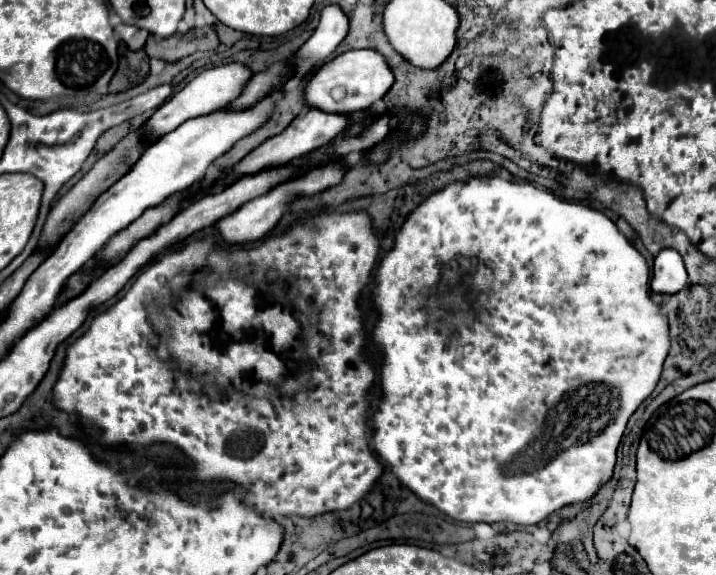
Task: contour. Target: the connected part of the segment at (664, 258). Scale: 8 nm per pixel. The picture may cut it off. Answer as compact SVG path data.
M662 249L656 255L652 267L652 281L650 281L652 293L672 295L684 289L686 285L688 285L688 275L682 259L674 249Z

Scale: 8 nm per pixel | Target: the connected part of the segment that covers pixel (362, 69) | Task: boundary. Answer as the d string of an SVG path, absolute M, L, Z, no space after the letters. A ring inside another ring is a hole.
M362 49L348 51L322 65L306 85L306 103L332 113L354 113L372 107L380 101L394 83L394 73L380 51Z

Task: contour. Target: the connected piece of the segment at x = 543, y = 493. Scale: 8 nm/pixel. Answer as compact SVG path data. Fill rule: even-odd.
M474 177L452 183L444 191L430 195L404 221L396 235L394 249L386 253L376 273L374 303L380 313L380 321L374 329L374 345L380 357L384 357L380 361L384 401L380 411L374 415L374 451L412 493L462 523L512 521L518 525L534 525L568 503L590 499L600 485L612 477L616 449L626 423L638 405L654 391L668 355L668 321L664 321L660 305L650 299L648 279L650 273L644 257L606 215L572 201L562 201L546 189L538 189L530 183L510 183L500 177ZM460 277L474 287L472 305L478 311L478 319L470 327L458 325L454 331L444 335L438 327L438 319L430 315L436 307L430 291L444 281L460 281Z

